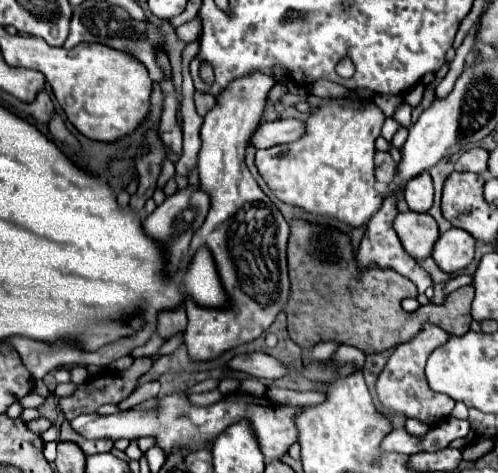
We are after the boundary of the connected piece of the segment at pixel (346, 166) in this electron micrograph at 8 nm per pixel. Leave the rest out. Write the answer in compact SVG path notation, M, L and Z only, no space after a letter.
M327 98L307 120L307 134L291 144L271 148L271 158L255 158L255 166L269 190L285 204L313 214L333 216L351 228L361 228L379 208L381 194L375 190L373 154L385 114L377 106L363 110L341 108Z

